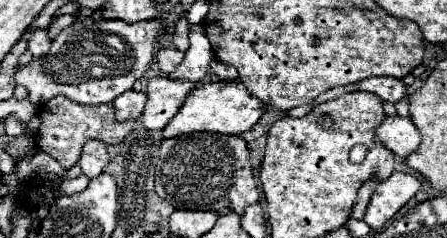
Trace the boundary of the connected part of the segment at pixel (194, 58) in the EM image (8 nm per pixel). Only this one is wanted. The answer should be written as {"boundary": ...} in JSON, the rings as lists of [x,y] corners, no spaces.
{"boundary":[[[201,24],[191,26],[191,36],[189,36],[189,50],[185,52],[183,62],[179,68],[171,74],[173,80],[189,80],[189,82],[201,82],[201,78],[209,72],[209,62],[213,58],[211,44],[207,40],[207,34]]]}

